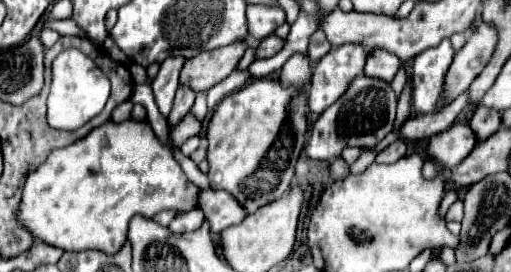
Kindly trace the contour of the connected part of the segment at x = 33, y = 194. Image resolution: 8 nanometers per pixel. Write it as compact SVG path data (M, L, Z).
M186 115L180 123L168 125L170 143L162 143L152 131L148 121L128 119L122 123L106 121L106 125L92 129L86 137L78 139L74 145L54 149L46 163L38 171L30 173L24 185L20 201L20 221L34 235L36 241L56 245L64 251L84 251L100 249L106 253L116 253L122 247L122 241L128 231L128 223L134 215L154 217L164 209L182 209L190 211L198 203L200 189L188 181L180 163L174 159L174 149L178 149L188 137L200 133L200 121L192 115Z

